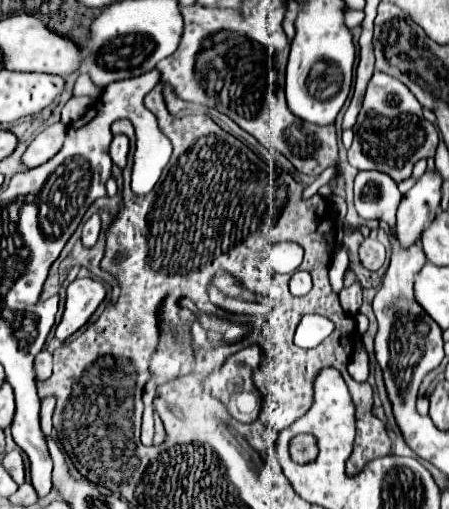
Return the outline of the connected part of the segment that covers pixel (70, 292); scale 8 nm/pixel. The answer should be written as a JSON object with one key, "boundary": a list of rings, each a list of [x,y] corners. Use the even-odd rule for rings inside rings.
{"boundary":[[[92,277],[88,279],[74,279],[66,289],[66,311],[56,327],[56,337],[66,341],[72,333],[76,333],[90,315],[98,309],[98,305],[106,297],[106,287],[102,281]]]}

